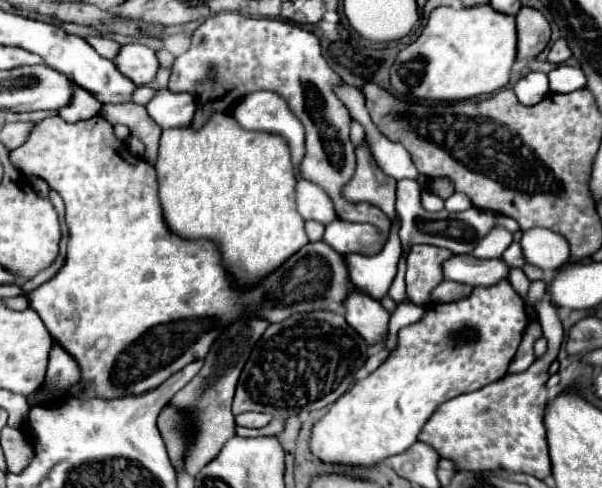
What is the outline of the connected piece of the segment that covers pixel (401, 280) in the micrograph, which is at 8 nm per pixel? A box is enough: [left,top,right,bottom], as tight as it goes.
[388,251,408,303]

